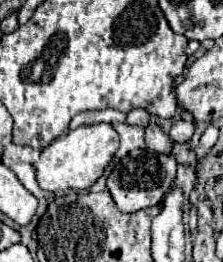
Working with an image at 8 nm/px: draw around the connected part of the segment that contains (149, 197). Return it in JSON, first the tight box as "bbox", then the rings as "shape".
{"bbox":[107,151,177,213],"shape":[[[145,151],[141,157],[131,159],[125,165],[117,165],[107,177],[107,189],[123,213],[133,213],[145,207],[159,205],[169,193],[177,175],[177,161],[171,155],[161,155],[155,151]]]}

